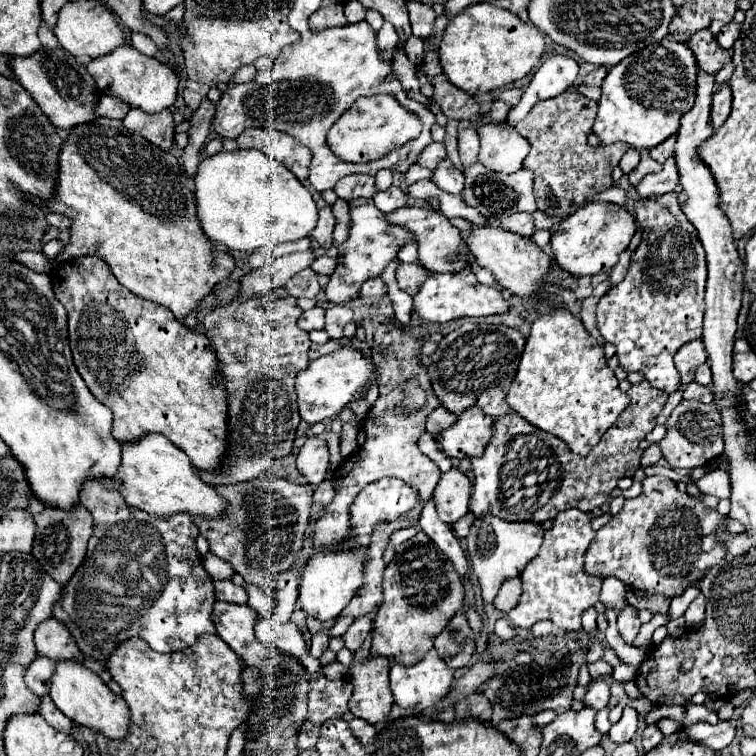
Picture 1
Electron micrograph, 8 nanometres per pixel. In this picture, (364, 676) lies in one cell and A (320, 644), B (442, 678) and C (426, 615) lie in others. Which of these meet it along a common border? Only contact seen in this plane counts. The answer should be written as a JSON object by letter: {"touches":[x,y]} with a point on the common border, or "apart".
{"A":"apart","B":{"touches":[389,682]},"C":{"touches":[382,656]}}

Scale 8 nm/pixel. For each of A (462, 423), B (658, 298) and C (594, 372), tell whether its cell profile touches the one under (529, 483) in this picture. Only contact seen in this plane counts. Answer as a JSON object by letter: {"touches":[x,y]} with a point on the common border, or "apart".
{"A":{"touches":[489,441]},"B":{"touches":[656,386]},"C":{"touches":[562,439]}}

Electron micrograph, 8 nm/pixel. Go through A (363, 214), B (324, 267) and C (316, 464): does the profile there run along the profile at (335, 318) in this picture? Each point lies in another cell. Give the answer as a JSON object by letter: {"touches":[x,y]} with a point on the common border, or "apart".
{"A":{"touches":[337,304]},"B":"apart","C":"apart"}

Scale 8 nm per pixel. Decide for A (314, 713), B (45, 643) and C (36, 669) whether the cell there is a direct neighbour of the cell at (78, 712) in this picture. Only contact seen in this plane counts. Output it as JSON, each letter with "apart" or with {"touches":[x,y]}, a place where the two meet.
{"A":"apart","B":{"touches":[69,659]},"C":{"touches":[52,677]}}

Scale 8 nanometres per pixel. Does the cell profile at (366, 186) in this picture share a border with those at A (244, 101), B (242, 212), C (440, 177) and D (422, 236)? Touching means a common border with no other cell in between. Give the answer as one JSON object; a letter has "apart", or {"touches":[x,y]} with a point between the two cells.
{"A":{"touches":[351,174]},"B":"apart","C":"apart","D":"apart"}

